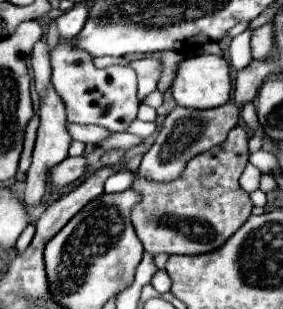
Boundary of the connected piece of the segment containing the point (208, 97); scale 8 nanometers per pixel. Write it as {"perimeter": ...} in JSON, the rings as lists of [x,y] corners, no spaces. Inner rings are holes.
{"perimeter":[[[193,55],[183,59],[177,65],[177,75],[171,83],[173,99],[181,107],[191,109],[211,109],[225,105],[231,93],[231,79],[229,79],[229,63],[219,55]]]}

